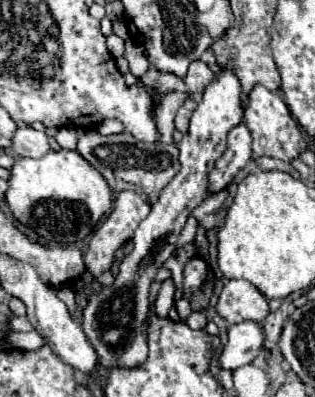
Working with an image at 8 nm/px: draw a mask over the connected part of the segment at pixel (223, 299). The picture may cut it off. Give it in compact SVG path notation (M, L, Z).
M226 280L216 310L230 326L244 320L262 322L268 314L268 300L246 280Z

